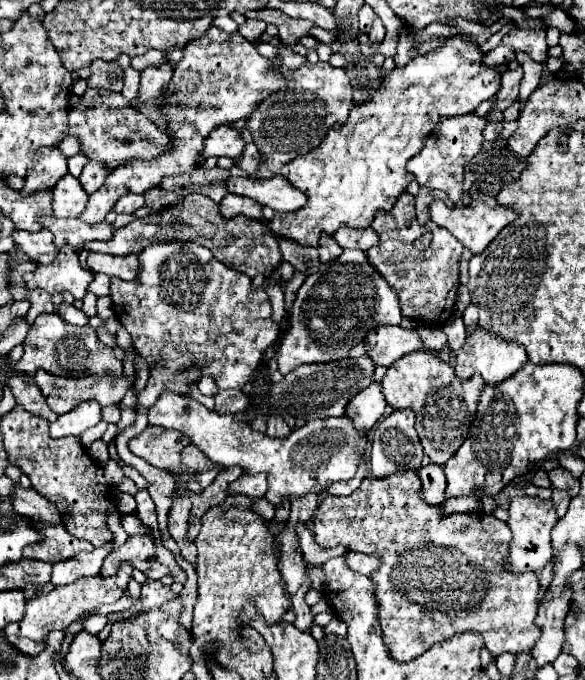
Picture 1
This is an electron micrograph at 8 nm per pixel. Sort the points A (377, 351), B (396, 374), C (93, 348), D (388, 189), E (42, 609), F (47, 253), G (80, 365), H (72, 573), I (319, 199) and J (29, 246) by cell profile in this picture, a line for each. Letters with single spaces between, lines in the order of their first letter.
A
B
C G
D I
E
F J
H

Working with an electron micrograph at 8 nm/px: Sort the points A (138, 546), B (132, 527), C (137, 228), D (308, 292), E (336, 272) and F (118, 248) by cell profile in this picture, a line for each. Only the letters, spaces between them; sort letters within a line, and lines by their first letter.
A
B
C F
D E

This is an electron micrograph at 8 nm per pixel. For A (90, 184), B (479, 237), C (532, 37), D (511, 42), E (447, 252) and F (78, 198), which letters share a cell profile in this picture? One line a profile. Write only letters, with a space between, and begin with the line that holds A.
A
B
C D
E
F

